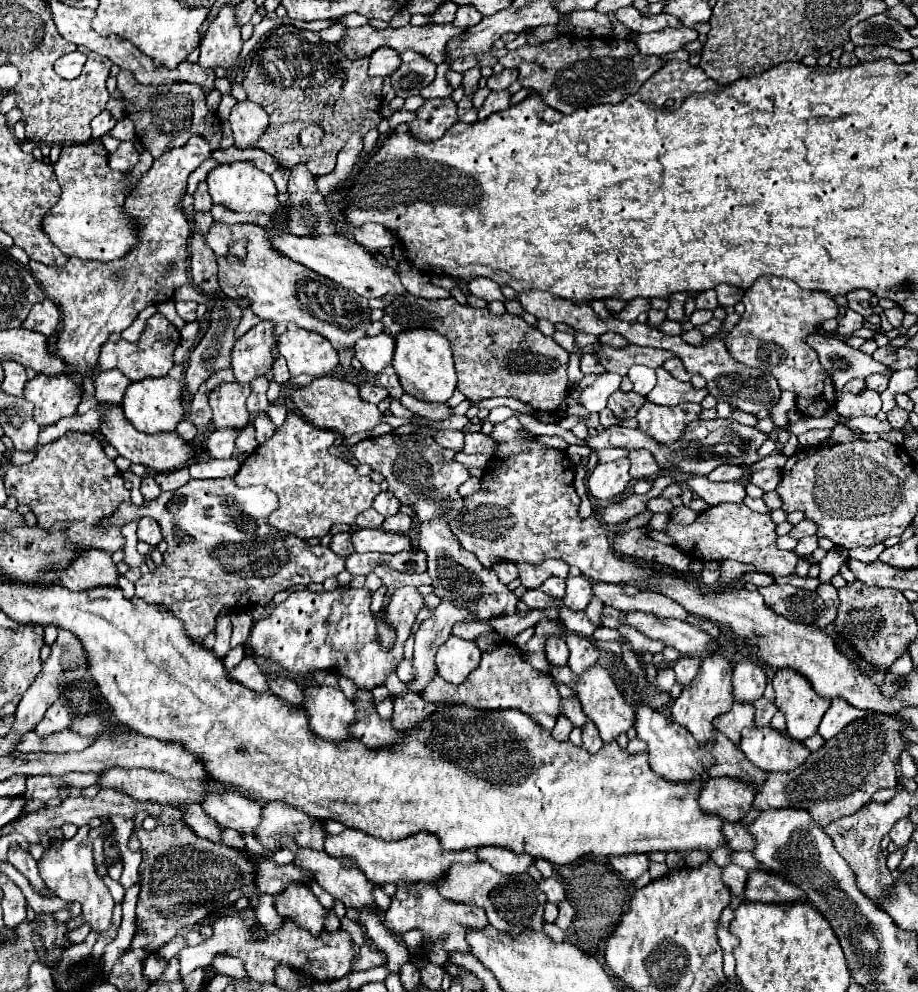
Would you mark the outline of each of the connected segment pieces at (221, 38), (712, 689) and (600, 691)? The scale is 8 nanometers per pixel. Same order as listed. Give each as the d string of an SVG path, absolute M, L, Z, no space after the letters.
M224 3L218 15L212 19L202 43L200 43L200 59L198 63L206 69L216 65L230 69L238 63L238 53L242 51L240 25L236 21L236 13L232 3Z
M720 653L708 655L700 663L698 675L694 677L694 681L684 687L684 691L680 693L680 697L674 701L674 705L670 709L672 721L686 727L694 735L694 739L700 743L714 739L714 733L712 733L714 731L714 725L712 725L714 717L730 711L730 707L734 705L732 671L734 671L734 665L726 657L722 657Z
M550 663L550 675L554 681L560 681L560 683L566 683L570 689L576 691L580 703L582 703L582 709L584 713L596 723L598 731L600 731L600 737L604 741L614 741L620 733L626 733L630 727L632 727L632 707L630 703L626 701L626 697L622 695L622 691L616 687L616 683L612 681L610 673L602 667L602 665L592 665L588 667L580 677L574 675L574 671L568 667L568 665L552 665Z

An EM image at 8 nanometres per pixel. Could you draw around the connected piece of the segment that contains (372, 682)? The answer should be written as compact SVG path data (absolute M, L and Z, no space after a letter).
M338 587L334 591L312 593L308 589L294 591L286 601L278 603L274 611L256 621L250 647L260 657L276 659L288 673L312 675L314 671L336 671L346 675L358 687L370 691L376 685L384 685L386 677L396 671L402 661L402 645L410 635L410 627L416 621L418 611L424 607L424 597L416 587L400 587L392 593L388 605L388 621L396 629L396 643L390 651L384 651L374 637L374 617L370 611L372 593L366 587L350 589Z

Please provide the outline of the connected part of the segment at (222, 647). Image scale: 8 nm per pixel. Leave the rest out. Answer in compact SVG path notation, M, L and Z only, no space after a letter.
M220 613L218 621L216 621L216 645L214 645L214 653L218 653L220 659L224 659L224 655L230 649L230 633L232 633L230 615Z

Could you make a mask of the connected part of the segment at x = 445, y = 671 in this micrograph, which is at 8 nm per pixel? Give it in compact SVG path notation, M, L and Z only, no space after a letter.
M450 635L450 639L436 653L438 675L448 683L462 683L474 667L478 667L482 651L474 641Z

